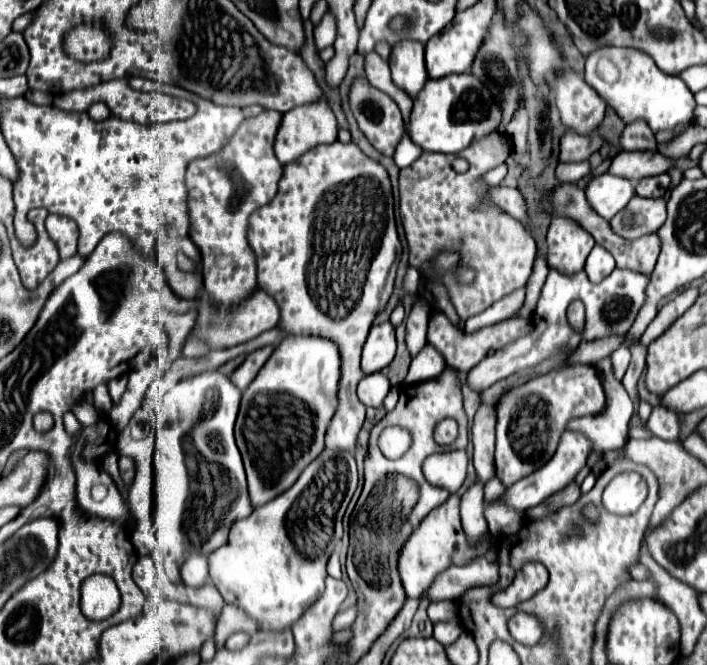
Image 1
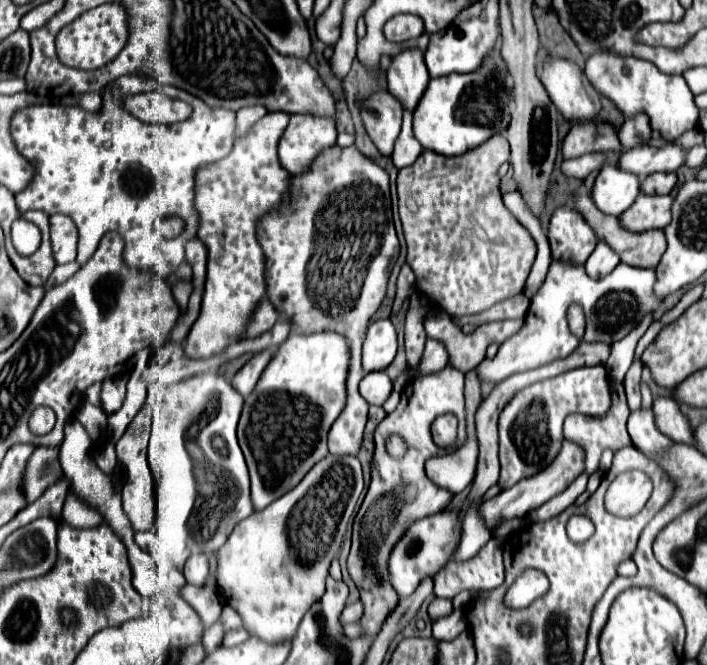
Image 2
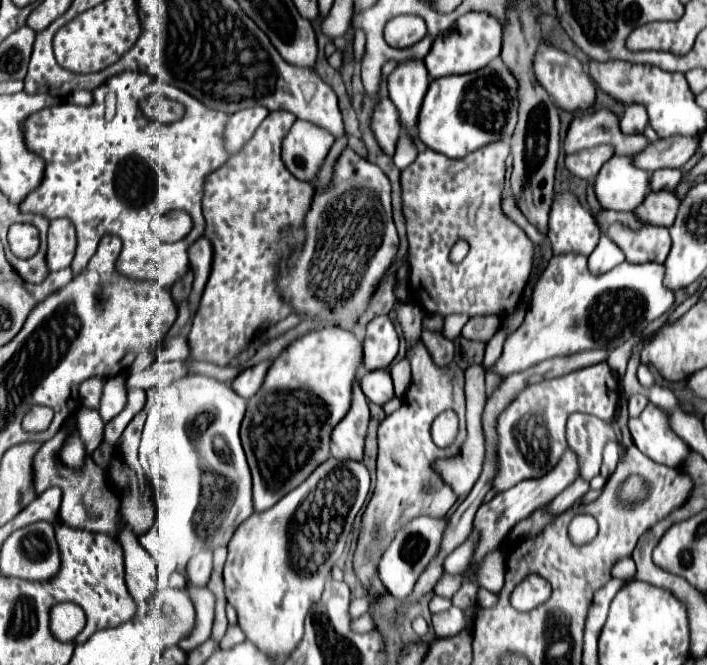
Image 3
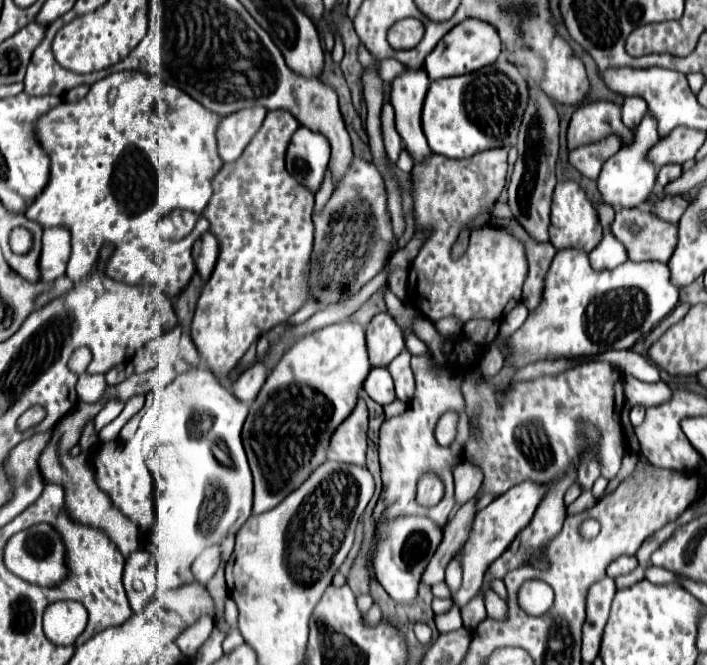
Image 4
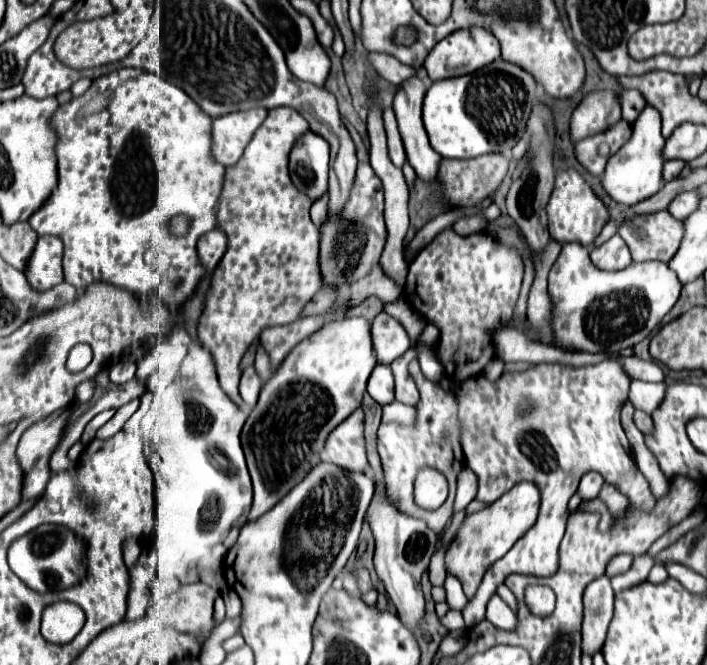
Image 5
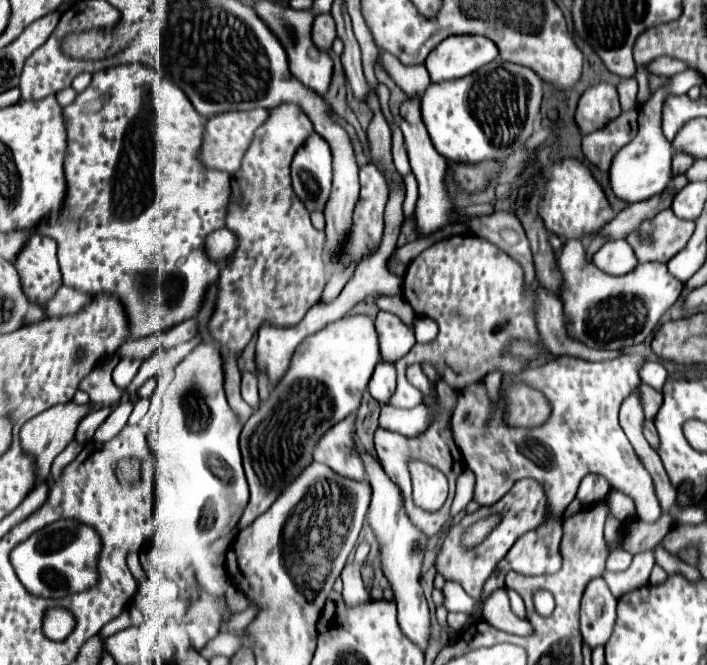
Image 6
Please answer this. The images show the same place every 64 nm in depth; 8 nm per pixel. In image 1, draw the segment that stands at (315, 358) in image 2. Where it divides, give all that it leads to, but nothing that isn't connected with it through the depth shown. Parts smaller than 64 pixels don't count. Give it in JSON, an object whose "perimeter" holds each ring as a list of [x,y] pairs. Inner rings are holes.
{"perimeter":[[[286,336],[264,368],[256,374],[256,380],[248,386],[242,394],[240,412],[236,418],[236,446],[242,454],[250,502],[254,508],[270,502],[272,498],[280,496],[280,492],[288,490],[292,482],[300,476],[300,472],[324,450],[324,434],[336,410],[336,392],[340,380],[340,354],[336,344],[330,340],[316,338],[316,336]]]}

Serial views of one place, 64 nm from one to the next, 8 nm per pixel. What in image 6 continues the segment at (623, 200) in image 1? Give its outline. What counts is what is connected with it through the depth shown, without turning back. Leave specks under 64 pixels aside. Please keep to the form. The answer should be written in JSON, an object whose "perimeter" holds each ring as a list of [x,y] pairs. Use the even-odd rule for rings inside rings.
{"perimeter":[[[664,88],[656,94],[652,94],[640,108],[638,112],[638,134],[636,138],[620,148],[620,152],[612,158],[610,164],[610,188],[616,194],[616,198],[634,204],[640,200],[648,200],[654,194],[662,192],[668,182],[670,182],[670,162],[672,162],[672,144],[664,138],[662,128],[660,128],[660,112],[662,112],[662,102],[664,102]]]}

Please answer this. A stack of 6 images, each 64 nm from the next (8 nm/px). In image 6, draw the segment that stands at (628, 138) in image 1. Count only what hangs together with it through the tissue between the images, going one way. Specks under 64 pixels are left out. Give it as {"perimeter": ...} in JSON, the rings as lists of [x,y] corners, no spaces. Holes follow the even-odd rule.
{"perimeter":[[[634,78],[630,80],[622,80],[620,86],[618,86],[618,94],[620,94],[620,104],[622,104],[622,110],[628,112],[628,110],[638,110],[640,104],[636,100],[636,94],[638,94],[638,84]]]}

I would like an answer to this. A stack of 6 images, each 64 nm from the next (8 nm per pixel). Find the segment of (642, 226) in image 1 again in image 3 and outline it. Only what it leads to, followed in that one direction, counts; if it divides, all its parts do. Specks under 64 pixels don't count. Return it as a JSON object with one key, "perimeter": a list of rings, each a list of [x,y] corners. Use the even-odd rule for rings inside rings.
{"perimeter":[[[650,192],[642,200],[642,204],[634,210],[634,216],[644,224],[668,228],[676,218],[678,206],[680,206],[680,200],[674,196],[674,192]]]}

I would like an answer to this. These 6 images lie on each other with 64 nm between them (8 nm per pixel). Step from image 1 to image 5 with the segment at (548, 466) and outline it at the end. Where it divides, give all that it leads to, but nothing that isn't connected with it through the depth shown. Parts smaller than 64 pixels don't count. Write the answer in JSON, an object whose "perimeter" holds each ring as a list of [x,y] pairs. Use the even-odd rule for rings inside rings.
{"perimeter":[[[520,482],[502,498],[498,498],[494,504],[484,508],[482,512],[476,512],[464,518],[462,526],[456,532],[456,540],[452,542],[448,550],[446,570],[454,574],[456,578],[460,578],[464,594],[468,598],[476,594],[476,588],[480,586],[482,576],[488,570],[488,566],[500,560],[514,546],[514,542],[520,536],[524,536],[528,528],[532,528],[538,516],[538,508],[540,508],[540,492],[536,484]]]}

